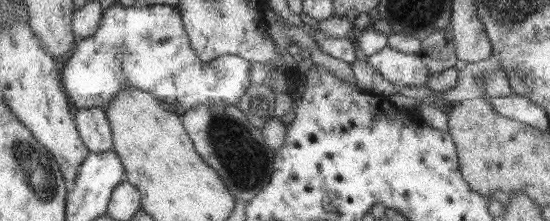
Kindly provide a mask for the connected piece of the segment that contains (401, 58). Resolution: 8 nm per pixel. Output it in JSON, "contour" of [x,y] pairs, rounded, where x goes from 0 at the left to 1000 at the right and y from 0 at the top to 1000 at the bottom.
{"contour":[[[704,208],[667,253],[665,276],[696,357],[727,398],[773,389],[780,339],[760,244],[729,240]]]}

